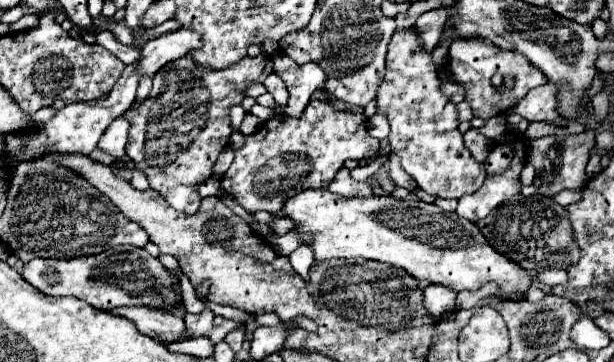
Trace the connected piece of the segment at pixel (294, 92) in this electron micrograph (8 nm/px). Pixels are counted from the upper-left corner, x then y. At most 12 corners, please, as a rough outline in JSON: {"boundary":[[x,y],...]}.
{"boundary":[[278,53],[278,73],[290,93],[286,115],[300,117],[328,75],[318,63],[296,65]]}

